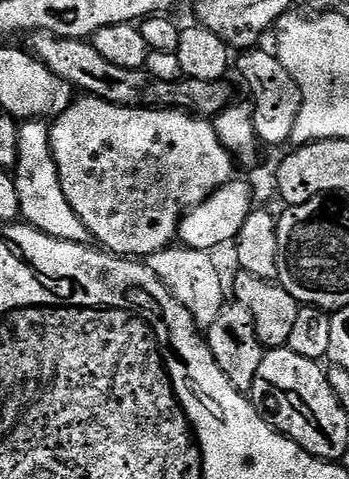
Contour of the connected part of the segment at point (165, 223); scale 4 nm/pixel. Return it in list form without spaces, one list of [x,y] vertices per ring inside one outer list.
[[[86,95],[84,99],[81,109],[77,112],[77,125],[73,128],[74,134],[77,135],[77,152],[81,155],[82,162],[85,163],[77,172],[77,189],[72,189],[71,192],[75,214],[79,214],[83,226],[87,226],[90,237],[94,241],[98,240],[96,243],[104,251],[112,252],[115,256],[148,258],[151,254],[162,252],[164,248],[170,247],[178,239],[182,216],[195,206],[202,204],[214,190],[234,179],[235,161],[229,149],[219,138],[216,127],[200,114],[194,114],[176,106],[134,106],[133,104],[103,100],[90,95]]]

